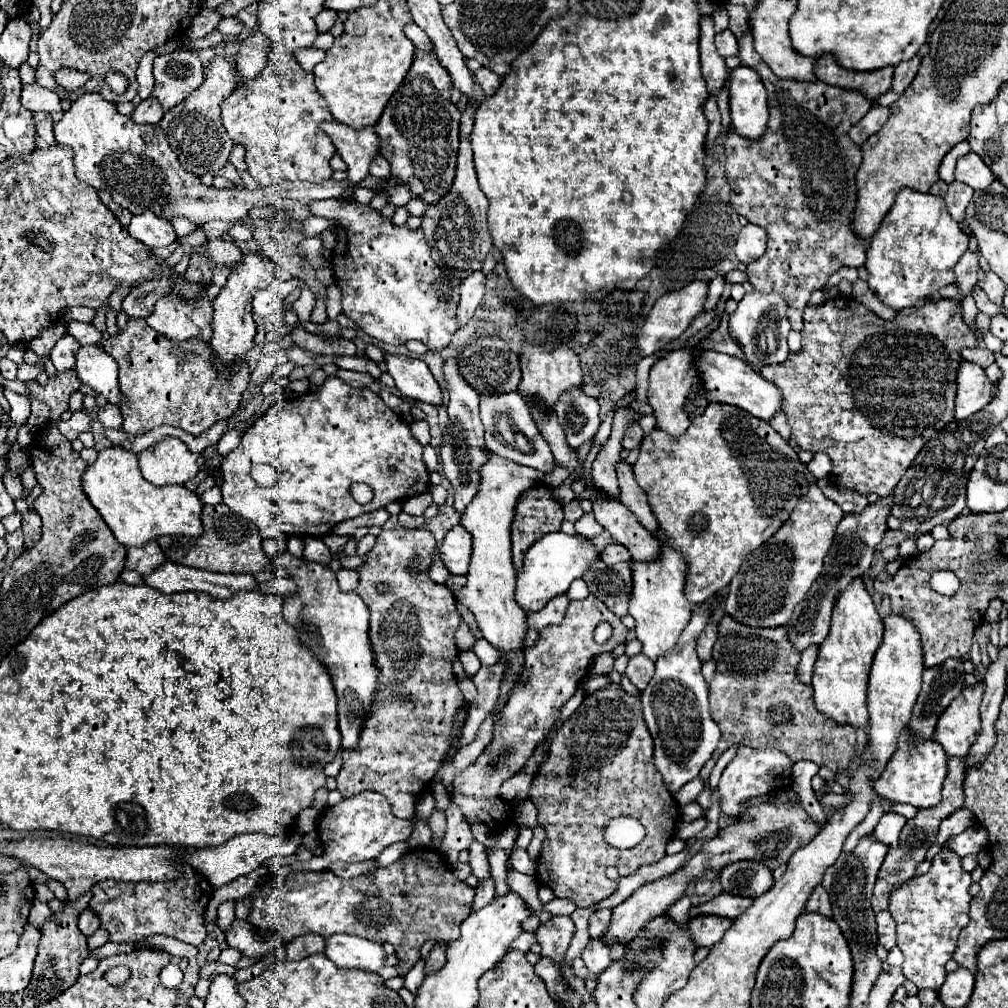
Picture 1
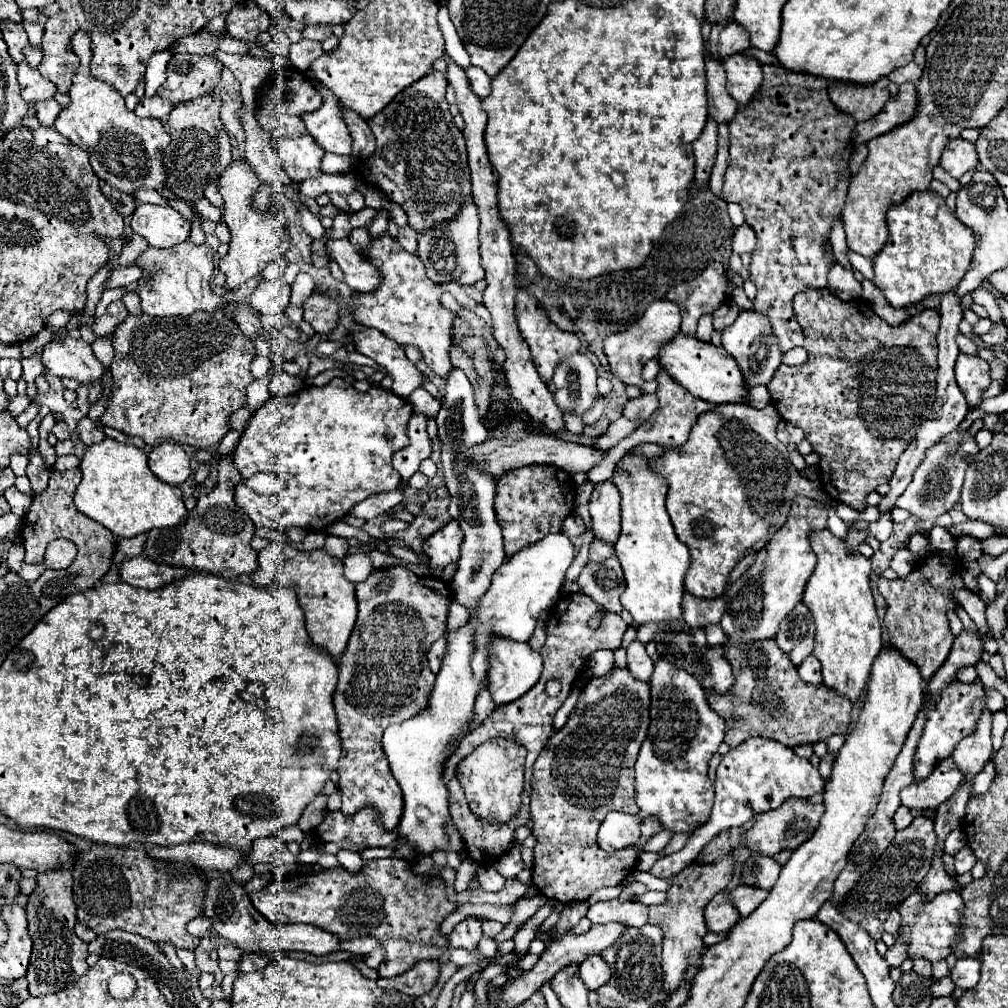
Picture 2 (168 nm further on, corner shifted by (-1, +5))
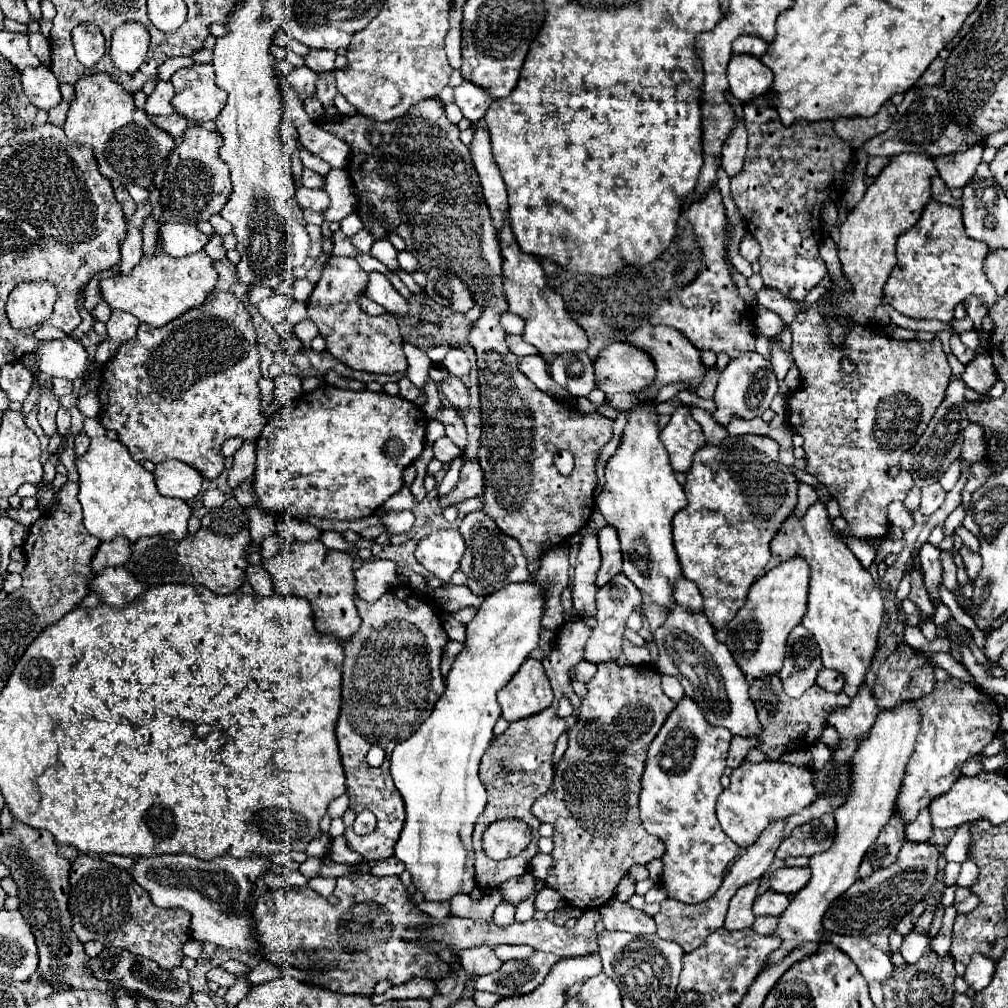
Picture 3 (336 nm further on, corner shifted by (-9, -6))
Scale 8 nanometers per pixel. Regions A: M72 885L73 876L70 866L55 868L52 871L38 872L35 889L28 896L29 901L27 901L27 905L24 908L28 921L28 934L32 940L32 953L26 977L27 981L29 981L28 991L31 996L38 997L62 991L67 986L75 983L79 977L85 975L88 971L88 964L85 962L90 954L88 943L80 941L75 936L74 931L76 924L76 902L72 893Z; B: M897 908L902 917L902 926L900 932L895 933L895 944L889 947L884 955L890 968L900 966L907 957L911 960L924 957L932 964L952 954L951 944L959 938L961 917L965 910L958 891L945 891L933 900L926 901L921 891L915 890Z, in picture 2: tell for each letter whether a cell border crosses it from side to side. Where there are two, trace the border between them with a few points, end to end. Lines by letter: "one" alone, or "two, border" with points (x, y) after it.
A: one
B: two, border (900, 932), (905, 933), (909, 937), (907, 945), (908, 956)

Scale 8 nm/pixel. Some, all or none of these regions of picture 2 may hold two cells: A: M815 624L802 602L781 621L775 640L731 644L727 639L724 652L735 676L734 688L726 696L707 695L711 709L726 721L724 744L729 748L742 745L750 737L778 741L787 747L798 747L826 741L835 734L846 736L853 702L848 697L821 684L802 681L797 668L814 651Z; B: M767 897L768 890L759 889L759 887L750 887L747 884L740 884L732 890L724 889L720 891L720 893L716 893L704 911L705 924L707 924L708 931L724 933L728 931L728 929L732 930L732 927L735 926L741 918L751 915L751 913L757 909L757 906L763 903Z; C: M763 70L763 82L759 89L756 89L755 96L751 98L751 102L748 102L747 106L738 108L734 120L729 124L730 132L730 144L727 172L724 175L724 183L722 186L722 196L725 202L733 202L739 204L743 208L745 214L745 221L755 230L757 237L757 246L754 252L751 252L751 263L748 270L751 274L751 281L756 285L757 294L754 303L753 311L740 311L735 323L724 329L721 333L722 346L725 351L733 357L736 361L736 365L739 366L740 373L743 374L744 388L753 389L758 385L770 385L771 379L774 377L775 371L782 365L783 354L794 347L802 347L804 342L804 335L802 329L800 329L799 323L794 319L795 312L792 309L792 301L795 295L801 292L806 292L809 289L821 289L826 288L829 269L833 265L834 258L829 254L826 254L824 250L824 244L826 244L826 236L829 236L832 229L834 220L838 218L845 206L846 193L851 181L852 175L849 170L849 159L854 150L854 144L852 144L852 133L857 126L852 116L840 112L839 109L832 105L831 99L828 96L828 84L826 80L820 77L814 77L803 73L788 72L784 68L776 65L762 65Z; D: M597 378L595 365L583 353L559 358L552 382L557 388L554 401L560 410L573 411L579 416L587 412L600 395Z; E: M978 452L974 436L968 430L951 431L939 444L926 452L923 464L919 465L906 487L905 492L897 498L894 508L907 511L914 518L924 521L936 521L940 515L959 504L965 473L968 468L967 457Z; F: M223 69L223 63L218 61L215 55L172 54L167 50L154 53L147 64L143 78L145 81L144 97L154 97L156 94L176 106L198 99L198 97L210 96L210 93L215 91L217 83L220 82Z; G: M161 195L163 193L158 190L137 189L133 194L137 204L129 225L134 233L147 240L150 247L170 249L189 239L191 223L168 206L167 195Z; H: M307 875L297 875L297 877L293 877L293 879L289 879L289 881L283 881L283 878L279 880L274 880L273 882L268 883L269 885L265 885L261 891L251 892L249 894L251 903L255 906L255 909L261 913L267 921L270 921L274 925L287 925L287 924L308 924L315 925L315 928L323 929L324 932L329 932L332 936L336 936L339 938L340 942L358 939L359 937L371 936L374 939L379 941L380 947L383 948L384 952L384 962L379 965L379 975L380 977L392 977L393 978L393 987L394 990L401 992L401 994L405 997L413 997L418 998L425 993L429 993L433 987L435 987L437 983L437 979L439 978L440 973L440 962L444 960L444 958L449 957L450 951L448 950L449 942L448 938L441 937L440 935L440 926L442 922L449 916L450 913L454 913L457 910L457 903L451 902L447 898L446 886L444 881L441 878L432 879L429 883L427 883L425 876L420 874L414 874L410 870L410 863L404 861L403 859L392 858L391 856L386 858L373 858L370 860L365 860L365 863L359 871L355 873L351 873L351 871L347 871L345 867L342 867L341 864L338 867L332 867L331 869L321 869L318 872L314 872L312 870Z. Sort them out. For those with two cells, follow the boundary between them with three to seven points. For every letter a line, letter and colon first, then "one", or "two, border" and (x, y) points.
A: two, border (775, 640), (776, 646), (787, 655), (787, 658), (796, 668)
B: two, border (730, 890), (730, 901), (742, 917)
C: two, border (754, 310), (762, 313), (767, 318), (770, 331), (775, 336), (776, 346), (782, 354)
D: one
E: one
F: two, border (172, 54), (166, 66), (166, 79), (158, 87), (157, 93)
G: two, border (137, 203), (146, 202), (167, 205)
H: two, border (439, 962), (423, 959), (392, 977)

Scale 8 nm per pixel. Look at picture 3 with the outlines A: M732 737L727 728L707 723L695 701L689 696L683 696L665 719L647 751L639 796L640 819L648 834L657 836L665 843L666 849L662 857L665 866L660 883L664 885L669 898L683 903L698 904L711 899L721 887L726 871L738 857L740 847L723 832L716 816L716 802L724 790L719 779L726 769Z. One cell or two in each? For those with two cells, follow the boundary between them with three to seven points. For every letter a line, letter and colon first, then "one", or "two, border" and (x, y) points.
A: one

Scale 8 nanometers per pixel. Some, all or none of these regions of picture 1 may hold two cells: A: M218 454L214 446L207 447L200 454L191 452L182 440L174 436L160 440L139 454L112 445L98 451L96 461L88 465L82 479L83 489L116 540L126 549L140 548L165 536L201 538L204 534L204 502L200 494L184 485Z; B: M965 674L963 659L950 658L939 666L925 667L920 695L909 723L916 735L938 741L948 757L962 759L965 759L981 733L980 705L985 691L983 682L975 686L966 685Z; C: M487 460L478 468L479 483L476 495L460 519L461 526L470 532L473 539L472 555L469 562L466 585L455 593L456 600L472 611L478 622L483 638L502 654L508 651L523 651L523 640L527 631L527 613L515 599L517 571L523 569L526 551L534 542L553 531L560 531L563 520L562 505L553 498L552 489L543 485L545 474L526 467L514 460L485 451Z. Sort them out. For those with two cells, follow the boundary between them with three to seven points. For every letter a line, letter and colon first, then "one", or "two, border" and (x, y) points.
A: two, border (137, 454), (140, 473), (145, 479), (159, 486), (176, 483), (184, 484)
B: two, border (967, 685), (939, 715), (933, 737)
C: two, border (542, 485), (528, 489), (515, 505), (510, 533), (511, 560), (517, 570)

